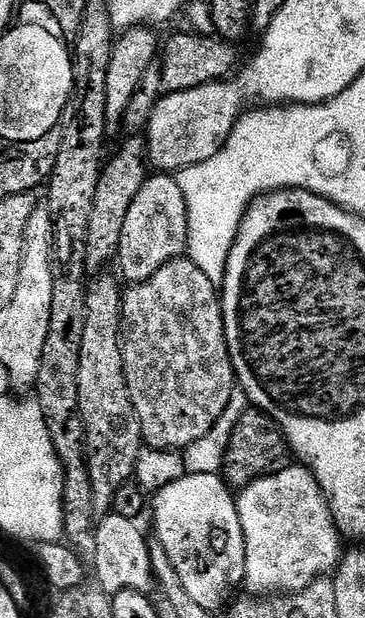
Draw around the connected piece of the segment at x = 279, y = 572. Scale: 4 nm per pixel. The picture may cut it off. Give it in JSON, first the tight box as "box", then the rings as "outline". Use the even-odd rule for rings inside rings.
{"box":[237,466,344,594],"outline":[[[287,466],[279,472],[271,472],[269,476],[262,476],[258,480],[253,480],[247,484],[245,488],[237,493],[238,513],[240,514],[240,526],[244,530],[244,538],[246,539],[246,579],[245,587],[250,587],[249,590],[254,594],[278,594],[283,590],[281,588],[294,589],[309,589],[309,584],[317,581],[319,578],[325,577],[327,574],[333,573],[340,564],[340,557],[343,555],[344,547],[342,548],[343,537],[340,535],[340,527],[337,520],[334,519],[334,509],[331,507],[330,501],[326,498],[320,498],[322,487],[319,484],[306,484],[302,478],[302,466]]]}

